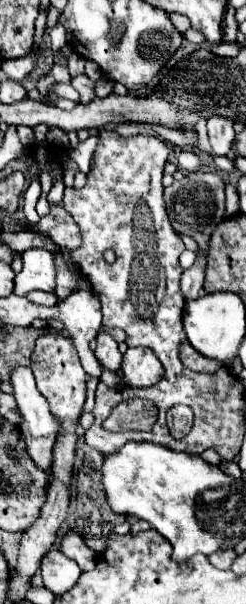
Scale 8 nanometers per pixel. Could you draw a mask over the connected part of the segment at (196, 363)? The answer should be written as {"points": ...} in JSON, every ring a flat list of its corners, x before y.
{"points":[[187,340,181,342,179,354,181,354,181,362,183,362,189,370,193,370,193,372,217,372,217,370,223,366,223,364,219,364,219,362,213,362,213,360,205,358,205,356,199,356,199,354,193,350,193,346,189,346]]}

